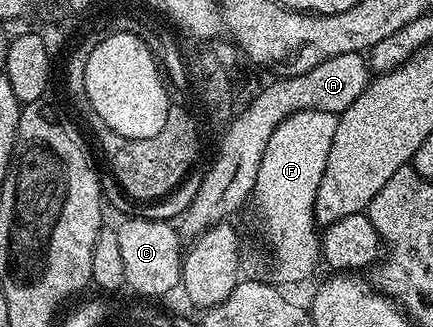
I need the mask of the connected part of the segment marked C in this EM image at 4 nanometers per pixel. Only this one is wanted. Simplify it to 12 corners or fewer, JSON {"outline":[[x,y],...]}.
{"outline":[[126,217],[116,227],[125,286],[166,295],[182,281],[173,222]]}

